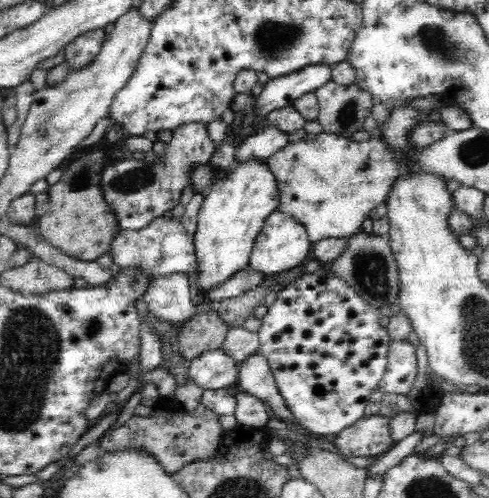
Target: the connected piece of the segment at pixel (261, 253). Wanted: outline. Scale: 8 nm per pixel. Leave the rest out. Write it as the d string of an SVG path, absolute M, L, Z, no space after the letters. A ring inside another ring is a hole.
M273 210L266 218L265 224L258 233L249 258L250 268L262 272L265 276L277 275L293 269L312 258L312 243L302 223L290 215Z

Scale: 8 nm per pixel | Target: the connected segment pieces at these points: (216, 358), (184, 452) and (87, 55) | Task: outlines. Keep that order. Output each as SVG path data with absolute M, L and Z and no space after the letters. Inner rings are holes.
M221 348L202 352L198 358L189 362L189 378L196 382L203 392L206 390L228 390L233 387L237 382L238 370L238 364L230 356L224 354Z
M172 404L170 416L168 418L146 418L134 415L126 426L116 428L112 432L106 432L99 440L102 450L121 449L122 447L134 447L138 449L148 449L156 455L164 469L172 474L186 466L194 459L206 458L211 455L219 446L222 439L222 424L220 415L214 413L204 405L200 404L194 414L188 414L180 406Z
M105 28L94 30L90 32L84 32L74 38L74 40L66 45L66 50L64 50L64 56L66 56L66 62L68 62L68 72L77 72L78 69L85 68L89 65L98 52L100 52L100 47L105 41L106 33Z

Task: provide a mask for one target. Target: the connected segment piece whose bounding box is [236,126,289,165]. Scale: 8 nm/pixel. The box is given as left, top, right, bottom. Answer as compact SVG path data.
M266 126L262 130L246 137L244 142L238 148L237 164L246 162L246 160L257 156L260 160L267 162L279 150L282 150L288 144L288 134L275 126Z

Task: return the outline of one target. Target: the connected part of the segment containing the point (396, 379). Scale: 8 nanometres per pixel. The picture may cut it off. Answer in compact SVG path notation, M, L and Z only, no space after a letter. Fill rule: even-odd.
M390 339L386 372L377 389L388 394L411 394L416 380L416 353L405 339Z

